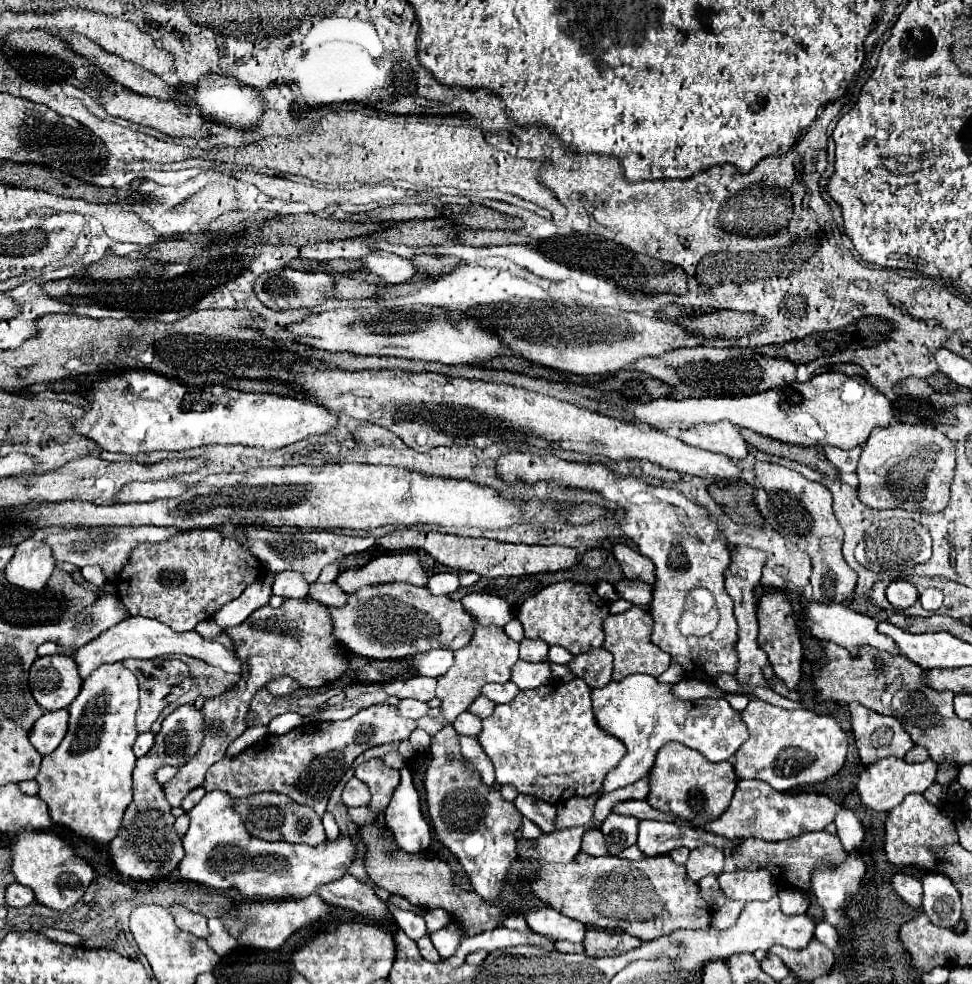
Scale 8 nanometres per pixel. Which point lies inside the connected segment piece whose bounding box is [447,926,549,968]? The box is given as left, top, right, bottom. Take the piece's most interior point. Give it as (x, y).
(500, 937)

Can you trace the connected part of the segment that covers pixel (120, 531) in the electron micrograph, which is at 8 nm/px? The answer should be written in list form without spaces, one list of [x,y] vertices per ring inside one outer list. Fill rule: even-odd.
[[[137,526],[137,528],[71,528],[59,534],[51,534],[45,538],[45,542],[53,548],[55,560],[57,562],[69,562],[75,564],[79,568],[83,568],[85,564],[99,564],[107,576],[107,580],[115,580],[119,570],[125,566],[125,562],[129,560],[129,554],[133,550],[135,544],[139,542],[163,542],[171,536],[179,534],[179,530],[171,530],[171,528],[157,528],[157,526]]]

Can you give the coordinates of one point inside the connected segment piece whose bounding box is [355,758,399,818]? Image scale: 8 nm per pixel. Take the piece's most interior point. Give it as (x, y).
(381, 780)

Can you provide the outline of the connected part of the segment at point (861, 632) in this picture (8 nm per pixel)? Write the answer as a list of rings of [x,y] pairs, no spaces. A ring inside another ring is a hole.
[[[801,598],[801,604],[805,608],[805,626],[809,628],[809,632],[819,638],[819,640],[831,640],[843,648],[847,648],[851,654],[857,654],[857,648],[861,644],[869,644],[877,650],[885,650],[885,652],[899,652],[899,648],[895,646],[895,642],[891,642],[891,638],[885,638],[883,634],[877,632],[877,622],[865,614],[859,614],[855,610],[851,610],[845,604],[823,604],[823,602],[815,602],[815,600],[807,600]]]

